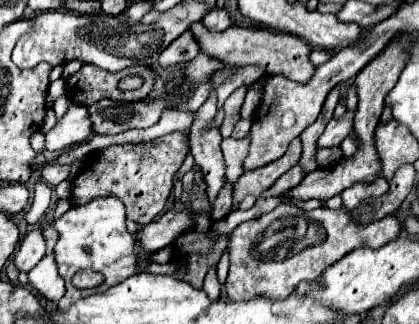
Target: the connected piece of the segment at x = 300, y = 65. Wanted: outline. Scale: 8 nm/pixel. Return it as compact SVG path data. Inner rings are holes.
M195 23L191 27L191 31L195 33L203 53L209 53L211 57L215 57L215 59L219 59L231 67L259 65L259 67L265 67L267 73L279 73L279 75L285 75L287 79L293 79L297 83L307 83L315 73L315 65L309 61L311 47L295 35L289 35L283 31L235 27L235 25L221 31L221 33L211 33L201 23Z

